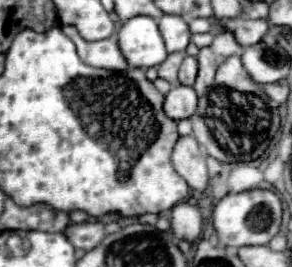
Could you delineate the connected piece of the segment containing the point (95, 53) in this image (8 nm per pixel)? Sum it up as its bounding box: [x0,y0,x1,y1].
[62,25,126,71]

